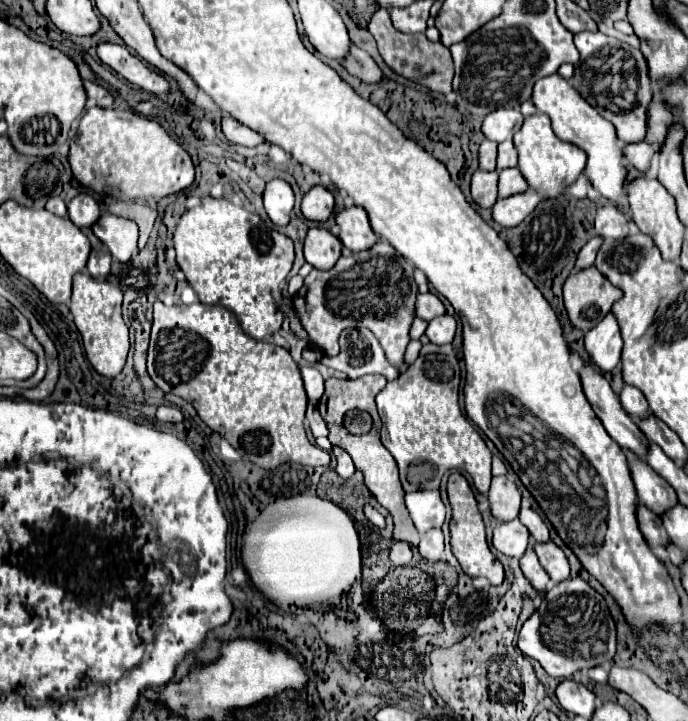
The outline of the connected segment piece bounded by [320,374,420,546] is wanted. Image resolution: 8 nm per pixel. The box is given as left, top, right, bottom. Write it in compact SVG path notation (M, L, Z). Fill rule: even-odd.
M380 374L364 376L358 380L334 380L334 378L326 380L326 392L324 392L326 408L320 410L320 414L322 414L324 422L328 424L330 442L334 446L344 448L352 456L356 468L362 470L366 486L372 492L372 496L394 518L394 540L402 540L402 542L416 546L420 542L420 536L418 536L418 530L406 510L406 504L404 504L404 490L398 480L396 462L392 460L392 454L380 442L382 420L378 416L374 398L384 386L386 386L386 378ZM354 410L360 410L360 412L354 412Z

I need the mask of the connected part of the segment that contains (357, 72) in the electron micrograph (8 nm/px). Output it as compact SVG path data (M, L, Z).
M352 46L350 54L340 64L352 76L358 76L362 82L368 82L368 84L380 82L380 68L378 68L378 64L372 60L372 56L366 50L362 50L358 46Z

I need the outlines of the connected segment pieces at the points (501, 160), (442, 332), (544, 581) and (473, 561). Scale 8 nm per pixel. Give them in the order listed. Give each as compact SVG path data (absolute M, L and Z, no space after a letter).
M512 140L502 142L502 144L498 146L498 164L496 164L496 168L498 168L498 170L512 168L512 166L516 166L516 162L518 162L518 156L516 156L516 148L514 148Z
M448 314L432 320L428 324L428 330L426 330L426 336L430 338L430 342L440 344L440 346L450 344L454 340L454 334L456 334L456 320Z
M528 548L528 550L526 550L524 558L520 560L520 568L522 568L524 576L530 580L530 584L532 584L532 586L534 586L538 592L548 590L550 576L548 576L548 574L544 572L544 568L540 566L538 556L536 556L536 552L534 552L532 548Z
M454 472L448 478L448 500L452 506L452 520L450 520L450 534L452 534L452 552L458 558L462 570L468 570L464 574L476 578L476 576L484 576L488 578L492 584L502 584L504 580L504 568L500 564L500 560L490 552L488 542L486 542L486 532L484 532L484 522L482 516L478 512L476 506L476 498L474 492L470 488L470 484L466 482L466 478L460 472Z

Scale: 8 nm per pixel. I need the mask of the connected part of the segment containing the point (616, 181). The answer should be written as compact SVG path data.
M558 72L546 78L540 78L534 84L532 90L532 104L550 118L552 130L554 134L564 140L570 142L578 148L582 148L588 156L586 162L586 176L592 182L592 186L608 200L616 202L622 200L622 206L628 206L626 202L626 168L622 164L622 146L616 140L616 130L612 128L612 124L602 118L570 84L568 80L564 80Z

